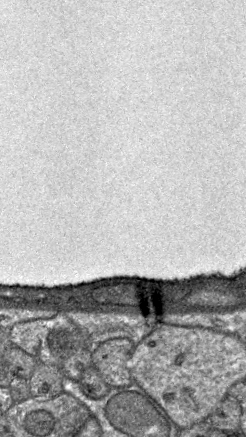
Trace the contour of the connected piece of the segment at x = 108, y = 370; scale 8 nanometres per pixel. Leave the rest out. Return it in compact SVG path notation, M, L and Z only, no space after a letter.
M128 339L108 340L92 347L92 362L110 388L126 387L134 383L128 361L135 345Z

